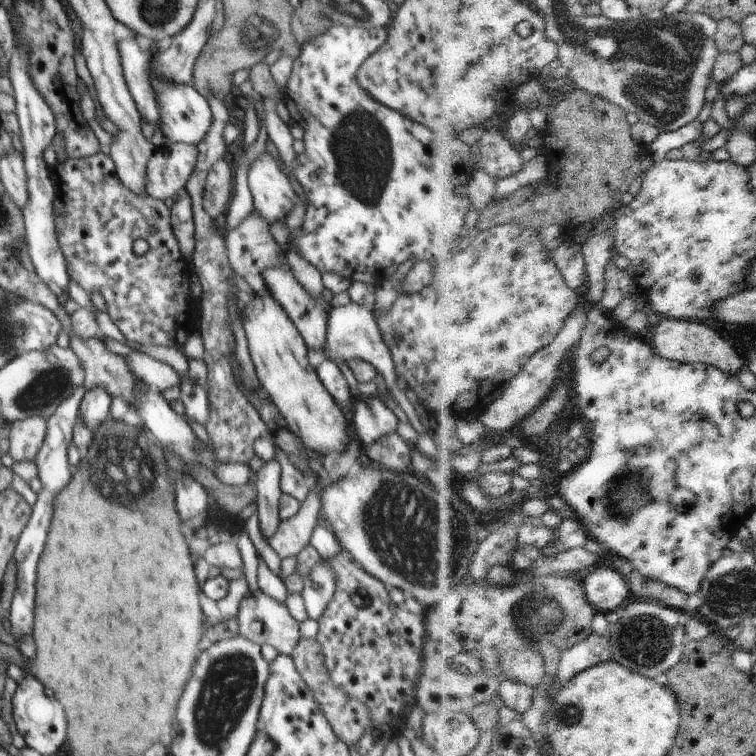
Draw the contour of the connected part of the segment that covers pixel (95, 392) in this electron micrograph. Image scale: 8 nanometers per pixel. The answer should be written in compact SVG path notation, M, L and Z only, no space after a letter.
M96 386L92 390L85 391L79 412L84 426L93 431L100 426L100 423L108 421L110 418L110 404L112 404L112 397L104 388Z

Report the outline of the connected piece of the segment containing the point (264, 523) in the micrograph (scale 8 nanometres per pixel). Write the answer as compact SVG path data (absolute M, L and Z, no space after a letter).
M266 461L266 464L255 473L256 496L259 529L261 534L270 540L280 526L279 502L282 496L280 484L281 466L278 461Z

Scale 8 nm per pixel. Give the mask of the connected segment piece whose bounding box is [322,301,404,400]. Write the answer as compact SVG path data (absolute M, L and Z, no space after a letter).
M347 301L339 306L335 304L333 308L330 308L329 314L326 351L322 359L344 362L352 359L364 360L368 364L372 364L378 374L382 374L389 394L398 400L404 400L404 395L396 381L398 376L390 350L382 338L372 310L367 309L364 305Z

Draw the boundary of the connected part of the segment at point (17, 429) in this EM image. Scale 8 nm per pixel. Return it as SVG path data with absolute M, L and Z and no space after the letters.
M31 416L11 423L8 454L12 456L12 460L35 462L46 436L47 422L44 416Z

